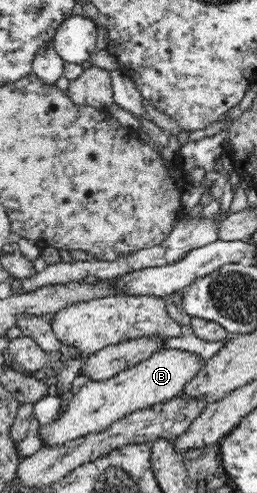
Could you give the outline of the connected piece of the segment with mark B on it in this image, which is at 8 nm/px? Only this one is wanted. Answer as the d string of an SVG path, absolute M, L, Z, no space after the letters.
M162 349L108 380L87 380L84 386L72 392L52 420L40 424L38 438L42 446L58 448L75 438L106 430L113 422L119 421L131 412L178 397L184 386L190 382L190 378L194 378L194 374L204 364L203 358L196 353Z

